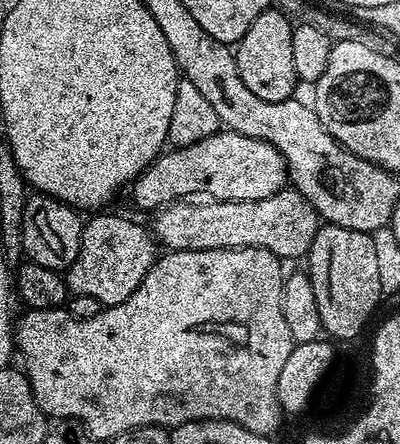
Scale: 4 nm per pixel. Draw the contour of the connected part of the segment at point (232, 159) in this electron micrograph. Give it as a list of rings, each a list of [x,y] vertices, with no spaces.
[[[221,128],[188,147],[165,149],[137,176],[130,193],[138,209],[155,212],[170,202],[188,200],[193,196],[207,195],[217,202],[266,200],[288,185],[288,165],[274,144]]]

